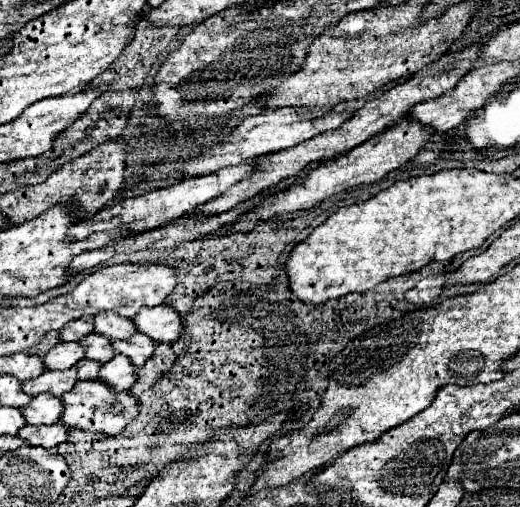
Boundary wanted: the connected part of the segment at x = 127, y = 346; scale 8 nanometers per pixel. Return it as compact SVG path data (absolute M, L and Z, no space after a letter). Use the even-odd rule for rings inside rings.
M142 333L132 335L128 341L114 341L112 347L116 353L126 355L134 367L144 365L146 359L150 359L154 353L154 341L146 339L146 335L142 335Z

